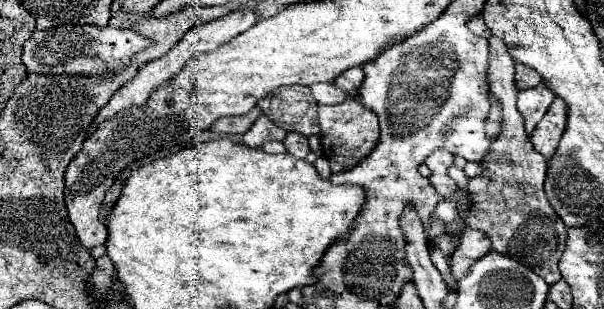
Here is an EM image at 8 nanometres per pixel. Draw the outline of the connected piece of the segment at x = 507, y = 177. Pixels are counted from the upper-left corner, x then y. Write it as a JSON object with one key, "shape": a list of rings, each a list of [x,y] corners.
{"shape":[[[489,37],[489,87],[501,105],[503,123],[499,135],[493,139],[491,155],[485,161],[485,183],[483,177],[469,181],[473,211],[471,217],[467,217],[467,225],[483,231],[497,253],[521,261],[551,285],[561,279],[557,263],[565,249],[567,227],[545,197],[543,181],[547,159],[533,149],[533,143],[525,133],[517,111],[517,95],[521,89],[515,85],[515,61],[509,57],[509,51],[499,37]]]}

